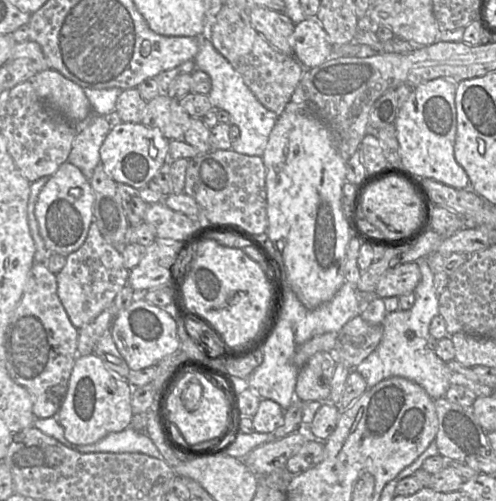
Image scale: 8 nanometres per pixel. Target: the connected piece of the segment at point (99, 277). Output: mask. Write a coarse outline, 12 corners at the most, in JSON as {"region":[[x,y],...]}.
{"region":[[93,221],[56,274],[74,327],[111,307],[128,284],[119,250]]}

